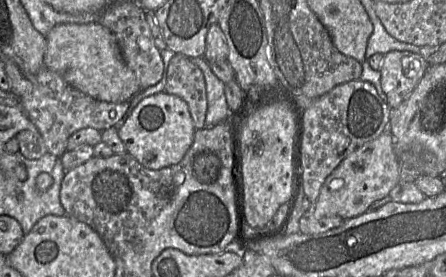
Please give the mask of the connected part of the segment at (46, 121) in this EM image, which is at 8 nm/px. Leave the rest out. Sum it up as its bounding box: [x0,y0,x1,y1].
[20,66,130,158]

